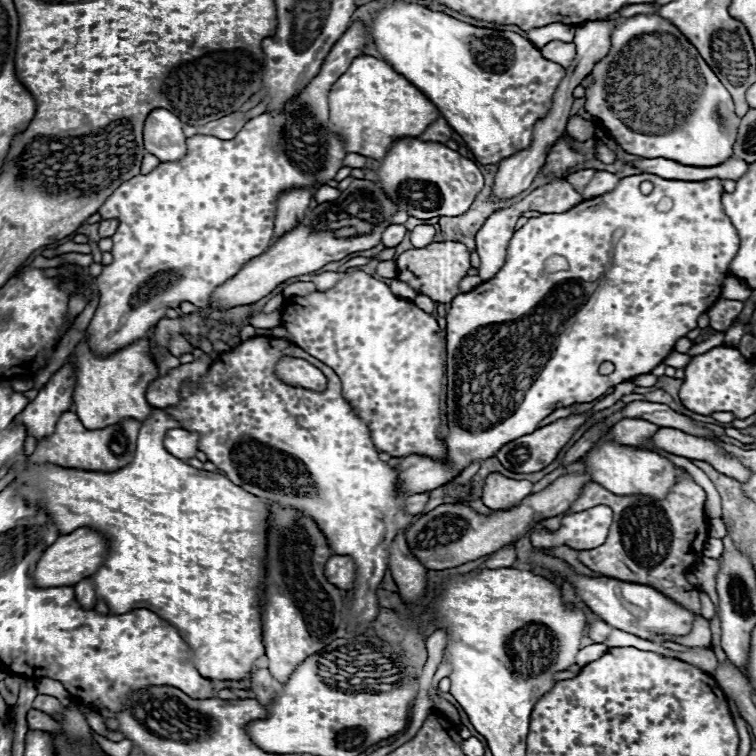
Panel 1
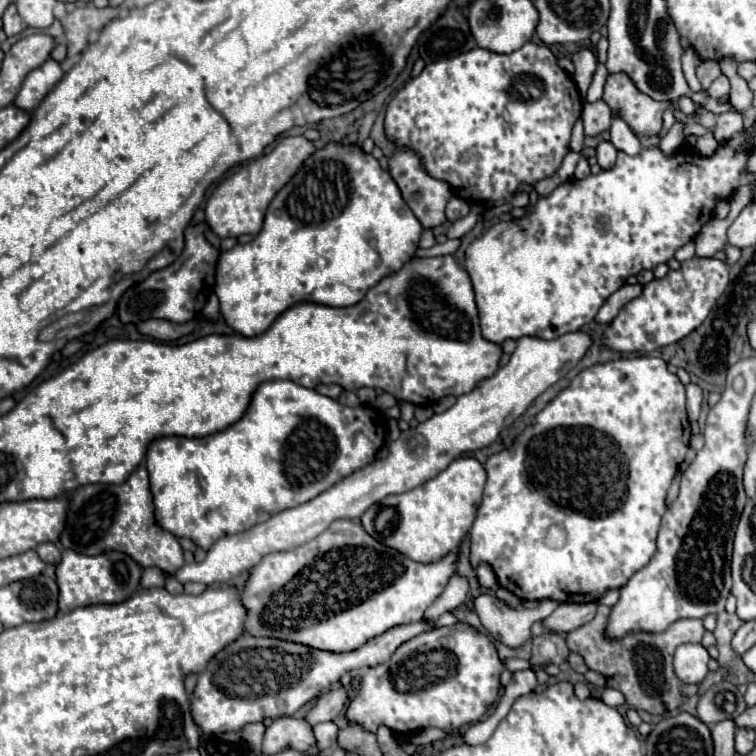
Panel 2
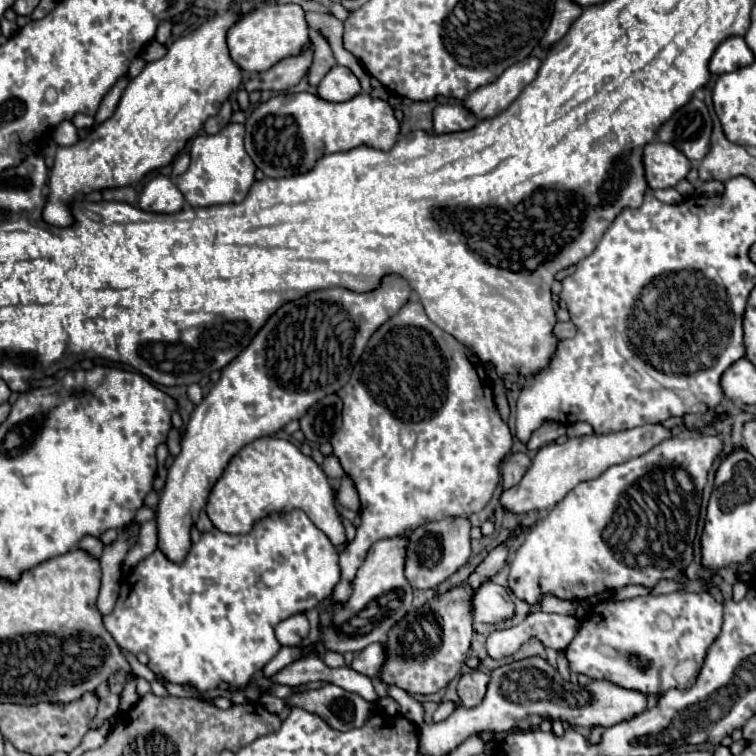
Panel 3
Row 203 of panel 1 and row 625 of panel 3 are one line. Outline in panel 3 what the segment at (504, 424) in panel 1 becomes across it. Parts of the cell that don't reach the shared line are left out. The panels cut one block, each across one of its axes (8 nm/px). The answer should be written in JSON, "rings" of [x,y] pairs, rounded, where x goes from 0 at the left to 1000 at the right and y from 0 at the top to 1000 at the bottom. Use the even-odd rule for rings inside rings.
{"rings":[[[889,783],[889,786],[873,786],[873,788],[844,788],[825,796],[812,794],[796,794],[786,799],[772,820],[767,823],[765,839],[749,857],[749,870],[754,876],[754,884],[765,892],[775,892],[783,899],[804,899],[815,907],[849,915],[854,921],[860,918],[876,918],[884,910],[910,913],[931,878],[931,870],[937,865],[937,857],[950,844],[955,828],[955,799],[942,791],[937,783]]]}

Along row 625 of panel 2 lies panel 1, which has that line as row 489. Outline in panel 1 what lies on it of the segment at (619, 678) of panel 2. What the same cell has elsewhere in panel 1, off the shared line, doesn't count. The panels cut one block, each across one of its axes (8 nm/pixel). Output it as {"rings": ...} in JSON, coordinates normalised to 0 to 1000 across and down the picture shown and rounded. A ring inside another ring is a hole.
{"rings":[[[902,627],[899,638],[889,643],[886,656],[873,664],[860,661],[857,656],[815,656],[794,640],[778,638],[772,643],[770,656],[754,669],[751,677],[770,677],[775,672],[799,667],[812,675],[812,690],[807,696],[802,717],[783,728],[765,728],[765,738],[780,754],[796,762],[825,770],[857,772],[868,780],[876,780],[876,786],[881,786],[892,796],[913,807],[921,807],[926,802],[923,780],[910,770],[907,759],[915,751],[915,746],[921,746],[929,735],[929,725],[937,714],[937,688],[931,680],[931,664],[931,648],[910,627]]]}

